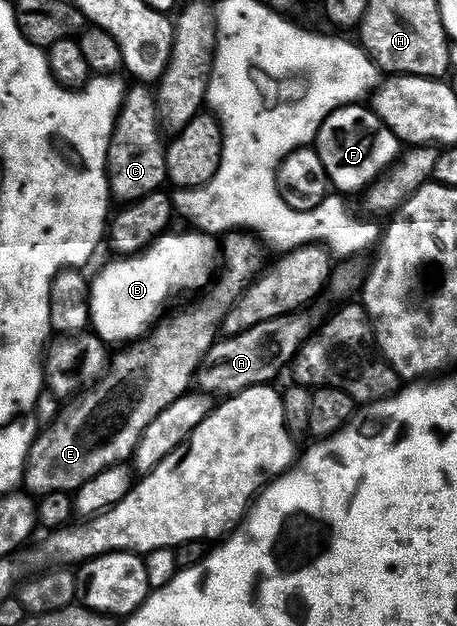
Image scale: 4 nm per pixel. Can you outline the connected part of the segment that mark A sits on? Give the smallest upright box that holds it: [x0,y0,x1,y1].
[196,315,308,399]

